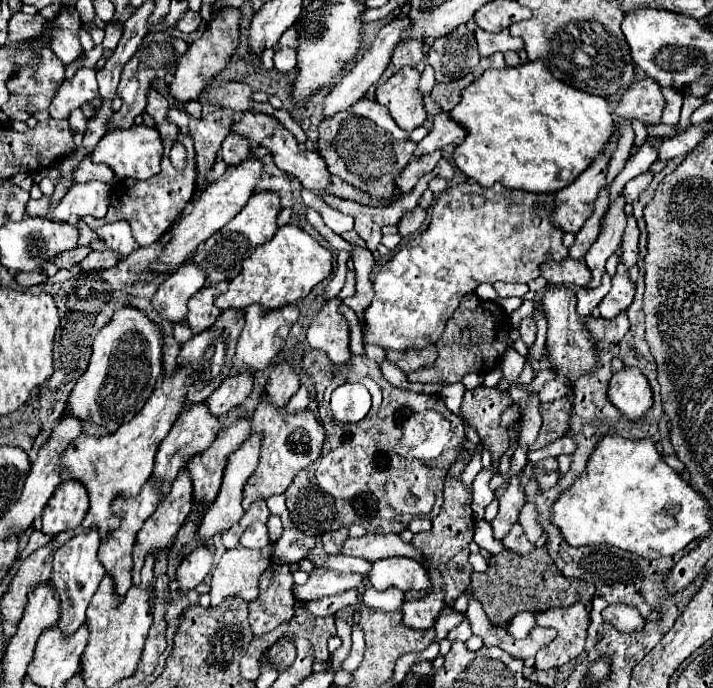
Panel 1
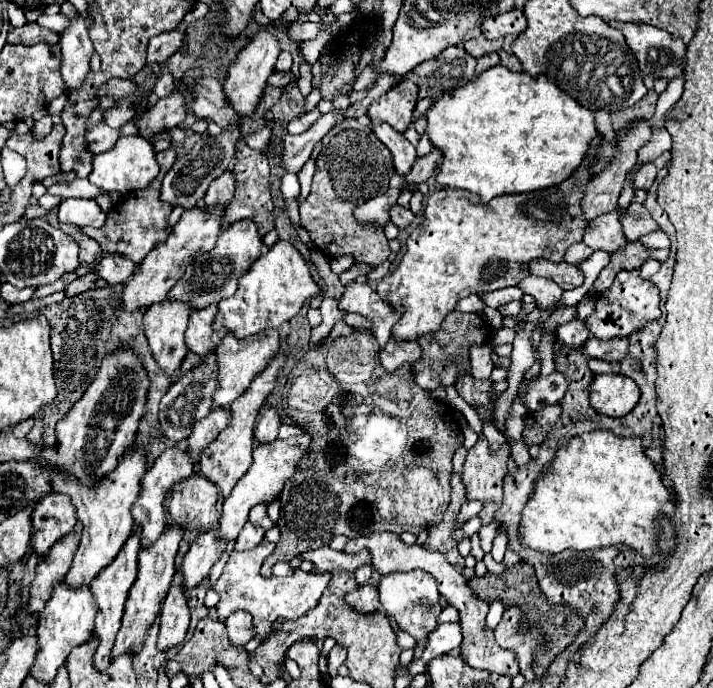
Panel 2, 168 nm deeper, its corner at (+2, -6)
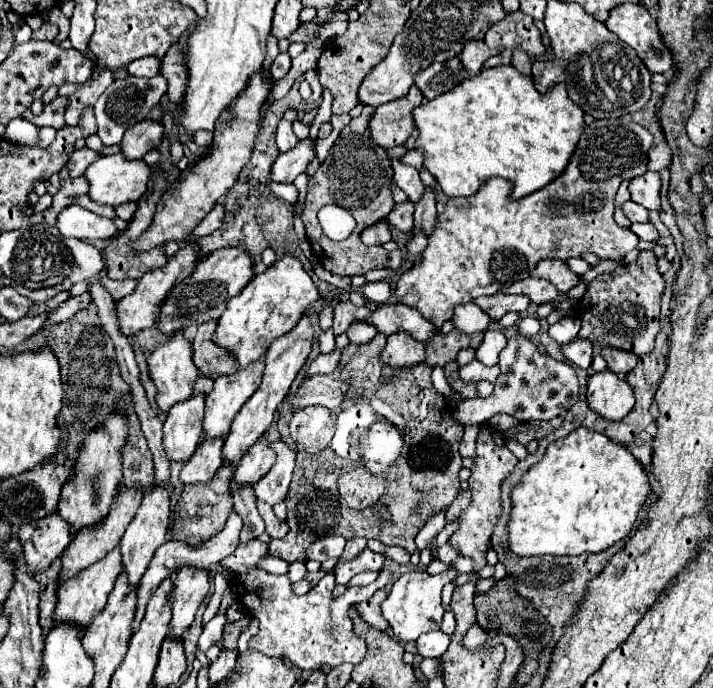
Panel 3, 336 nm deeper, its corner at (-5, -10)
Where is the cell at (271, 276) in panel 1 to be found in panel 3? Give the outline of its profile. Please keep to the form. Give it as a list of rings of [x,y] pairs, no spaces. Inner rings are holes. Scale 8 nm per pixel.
[[[285,255],[263,273],[255,275],[249,285],[227,303],[227,309],[219,317],[213,341],[231,351],[241,367],[247,367],[249,363],[263,357],[267,353],[267,347],[277,337],[289,333],[303,317],[309,303],[317,299],[319,291],[309,273],[303,269],[301,261],[293,255]]]

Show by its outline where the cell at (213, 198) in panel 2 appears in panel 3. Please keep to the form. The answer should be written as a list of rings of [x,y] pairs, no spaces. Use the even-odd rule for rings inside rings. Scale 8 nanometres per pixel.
[[[217,203],[217,205],[211,209],[211,213],[209,213],[209,215],[195,227],[193,235],[195,235],[195,237],[203,237],[203,235],[213,233],[215,229],[219,229],[219,227],[223,225],[223,215],[225,215],[225,211],[223,211],[223,203]]]

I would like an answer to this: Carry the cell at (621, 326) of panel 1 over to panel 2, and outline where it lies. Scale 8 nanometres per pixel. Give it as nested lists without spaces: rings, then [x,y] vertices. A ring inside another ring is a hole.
[[[590,337],[588,343],[584,343],[584,353],[588,357],[604,359],[608,363],[620,363],[628,355],[628,339],[600,341],[600,339]]]

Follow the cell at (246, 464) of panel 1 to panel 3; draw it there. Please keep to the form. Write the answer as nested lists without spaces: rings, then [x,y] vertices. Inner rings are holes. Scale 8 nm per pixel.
[[[181,567],[175,577],[173,591],[173,617],[171,617],[171,637],[181,637],[183,631],[193,623],[199,605],[209,593],[209,571],[199,571],[197,567]]]

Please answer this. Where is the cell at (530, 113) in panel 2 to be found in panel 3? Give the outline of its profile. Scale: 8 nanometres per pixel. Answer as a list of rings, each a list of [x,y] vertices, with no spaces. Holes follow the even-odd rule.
[[[511,65],[483,69],[455,89],[417,107],[413,119],[419,129],[415,147],[423,149],[425,167],[437,177],[447,197],[473,195],[491,177],[503,177],[513,183],[511,199],[521,199],[543,189],[567,169],[567,161],[575,153],[579,135],[585,127],[585,113],[567,97],[563,85],[553,85],[547,93],[539,93],[533,87],[531,77],[521,75]]]

